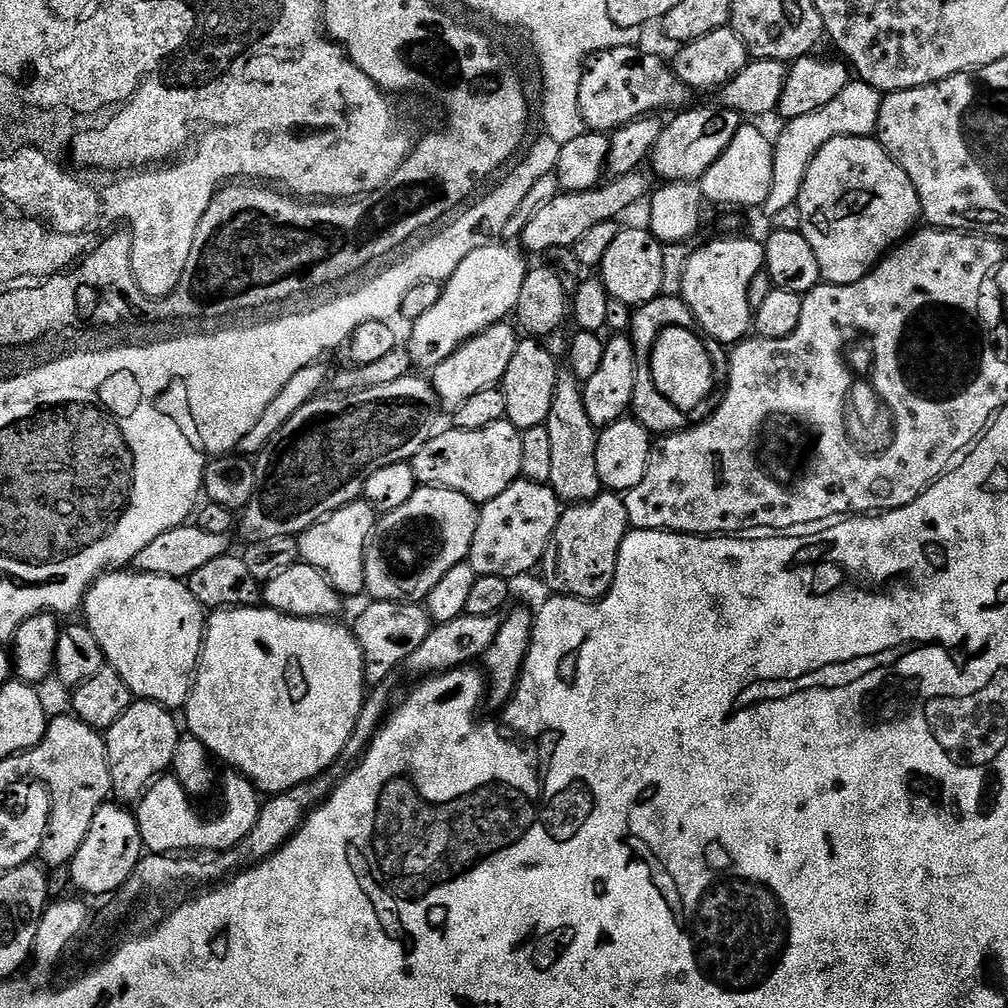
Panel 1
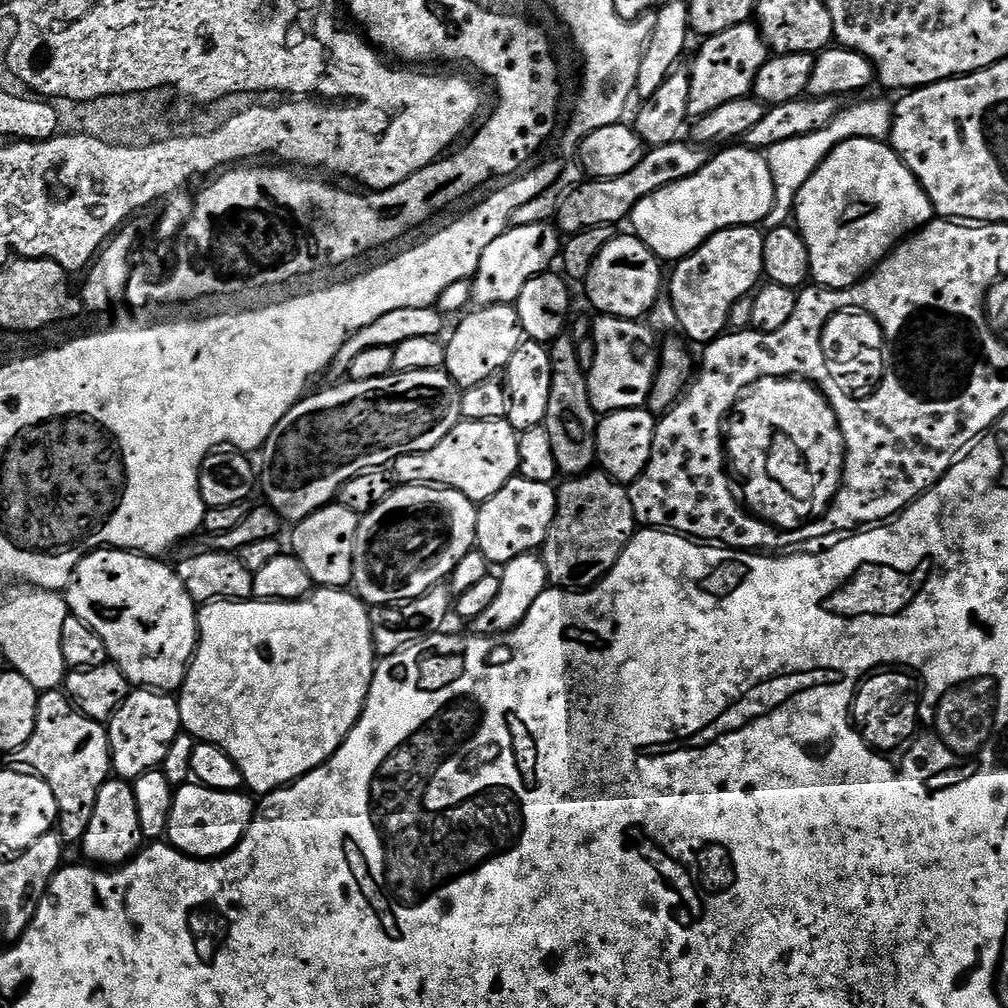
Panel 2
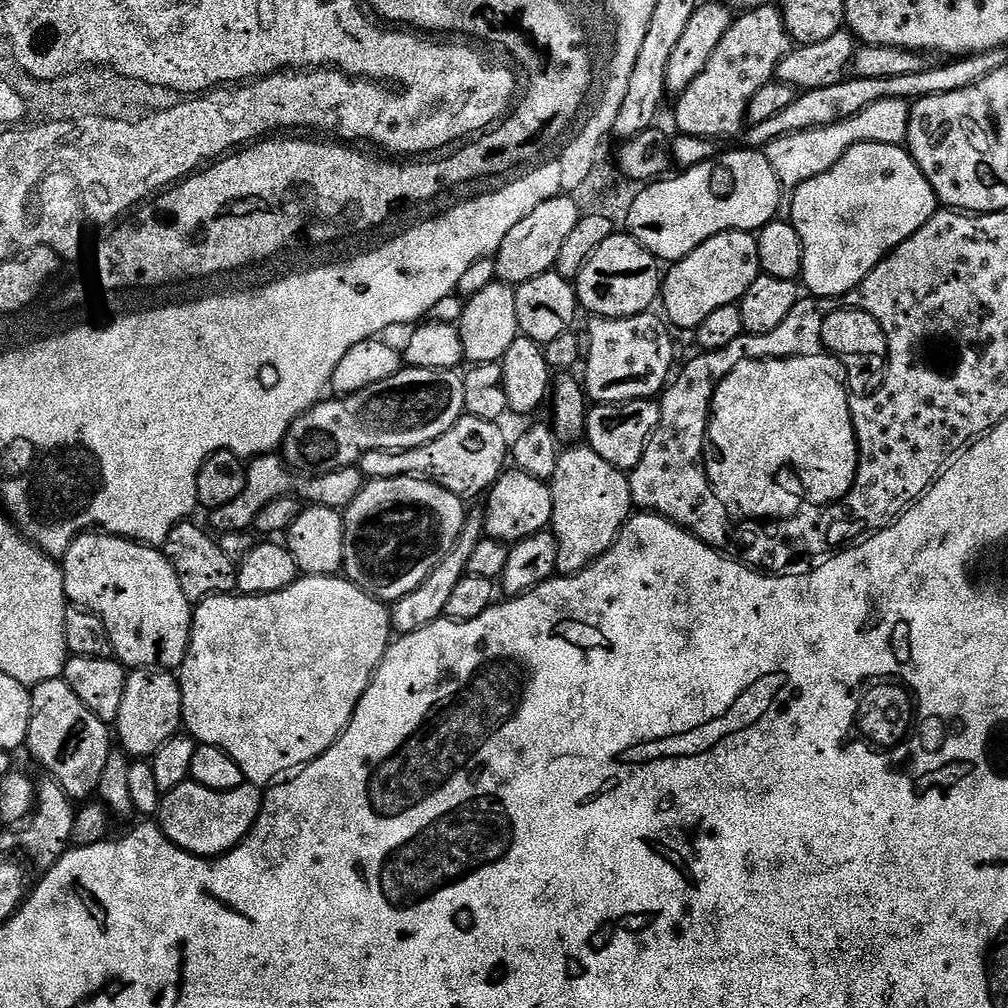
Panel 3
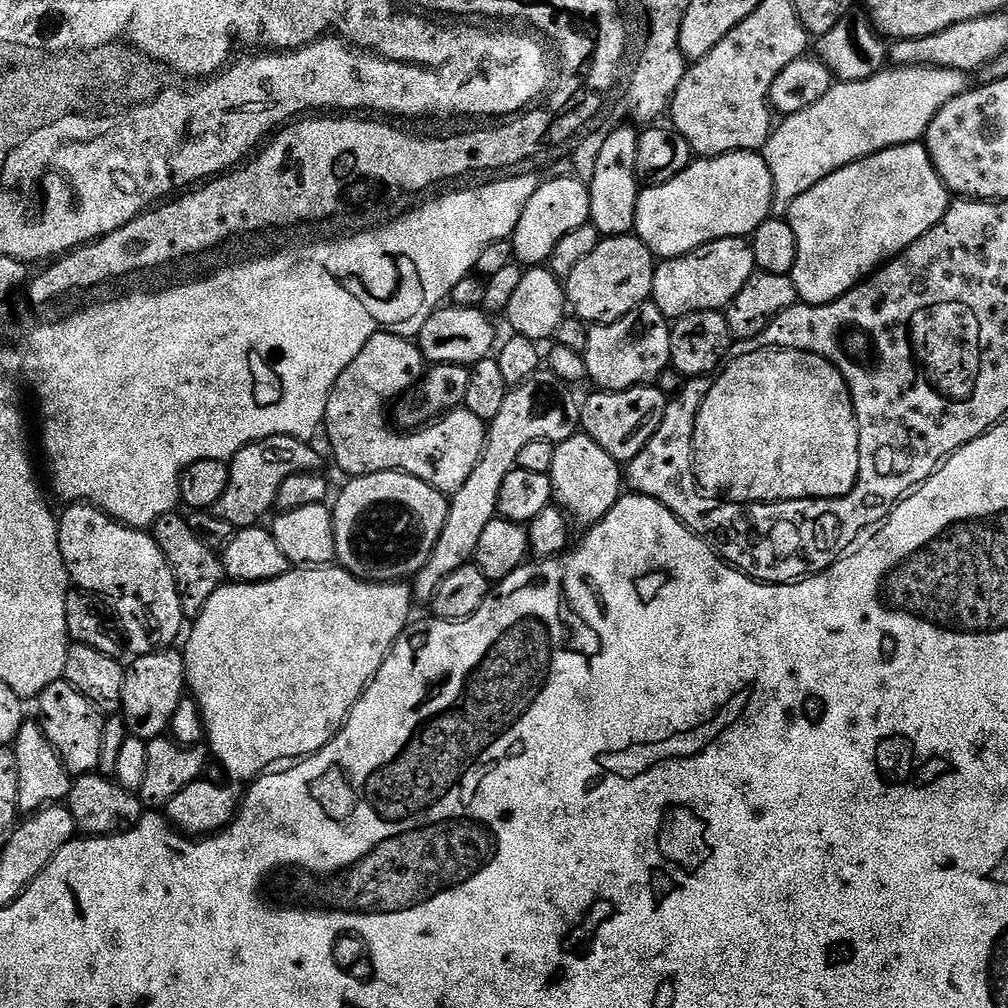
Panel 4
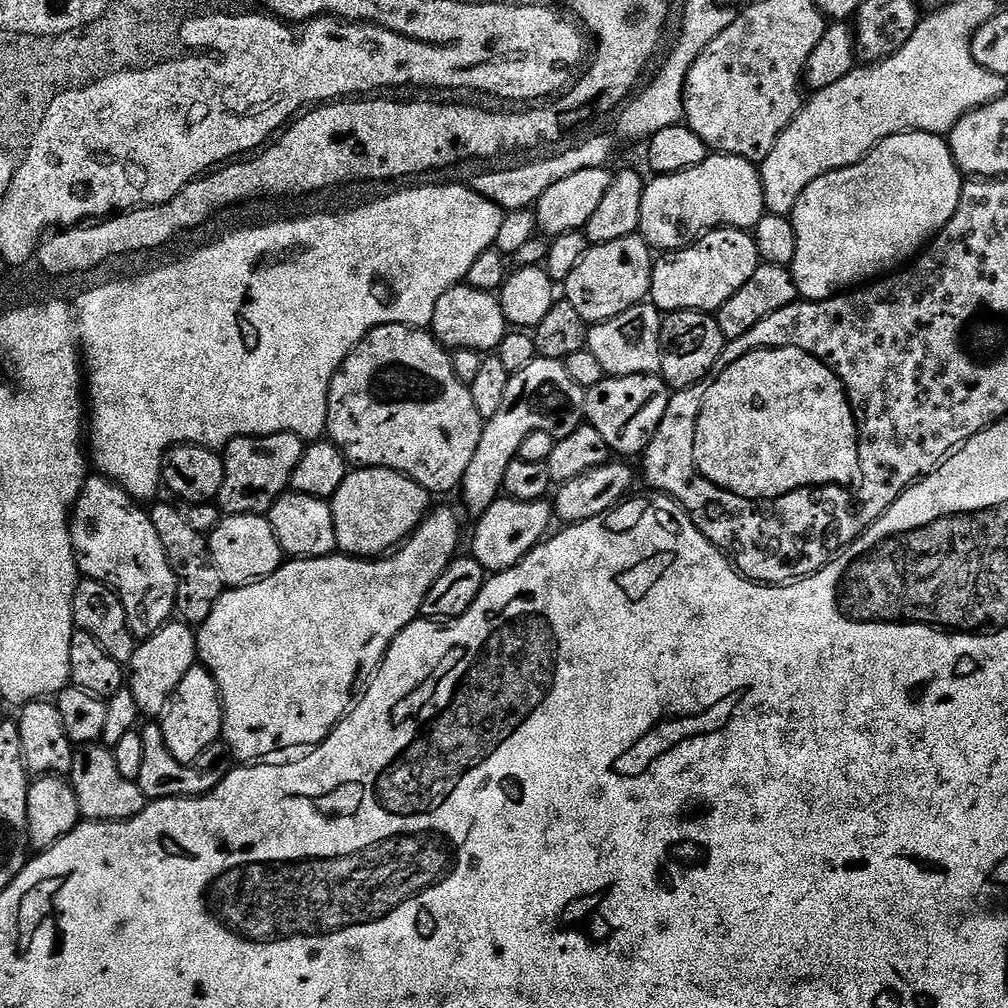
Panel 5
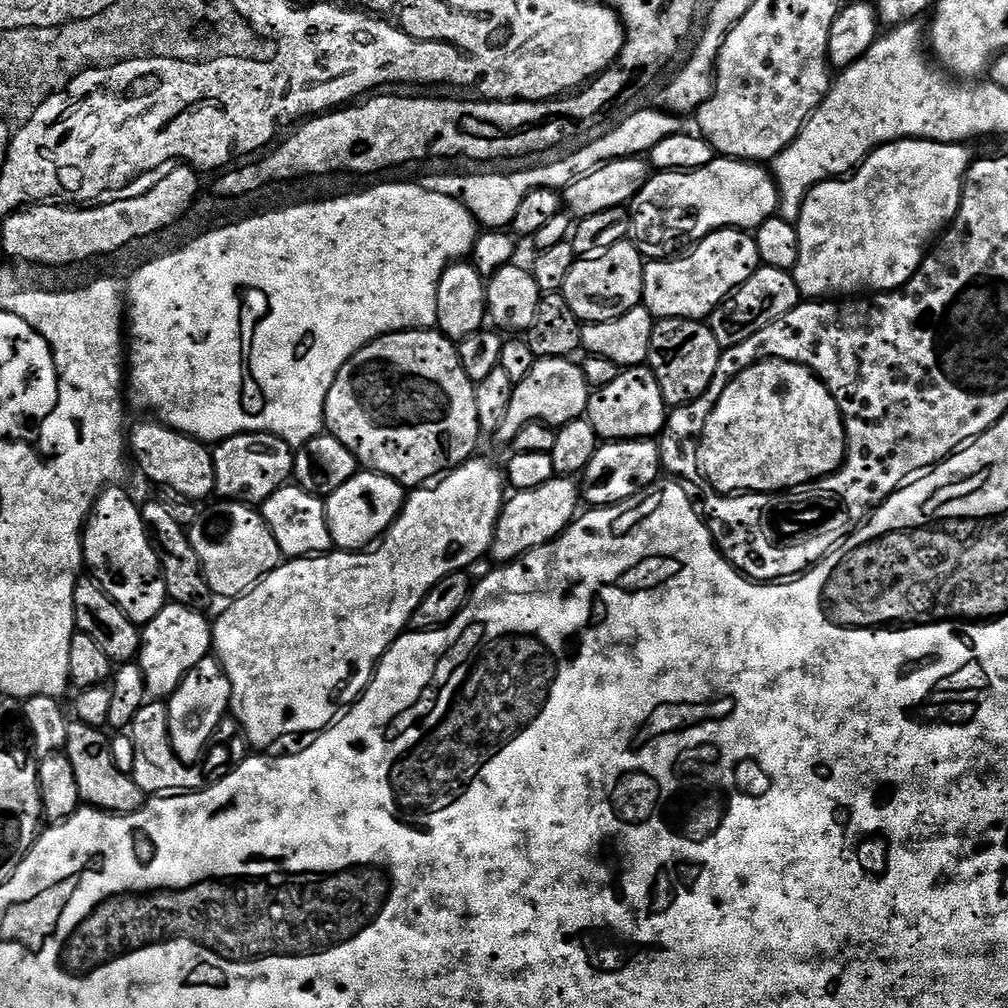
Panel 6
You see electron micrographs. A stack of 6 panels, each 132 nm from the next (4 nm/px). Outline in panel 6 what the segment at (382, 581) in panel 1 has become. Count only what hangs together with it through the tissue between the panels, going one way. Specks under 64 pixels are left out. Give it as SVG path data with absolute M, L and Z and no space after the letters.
M357 471L346 486L338 486L338 490L326 498L324 509L333 545L340 550L367 549L373 542L379 541L397 520L404 509L405 499L404 485L394 478L383 476L380 472Z

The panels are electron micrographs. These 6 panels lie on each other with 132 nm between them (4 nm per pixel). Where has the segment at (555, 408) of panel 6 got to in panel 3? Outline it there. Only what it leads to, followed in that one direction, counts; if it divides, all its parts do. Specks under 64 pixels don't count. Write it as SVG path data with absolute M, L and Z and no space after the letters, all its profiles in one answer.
M469 511L464 518L464 529L460 535L460 541L450 550L450 554L446 554L446 558L442 558L442 562L438 562L438 566L434 566L432 573L417 588L410 590L410 594L398 598L391 605L390 619L393 633L405 636L411 632L422 630L422 626L430 626L435 620L444 616L446 602L450 598L454 586L458 586L460 579L468 572L470 554L474 554L474 546L478 546L478 542L485 539L485 536L483 511Z

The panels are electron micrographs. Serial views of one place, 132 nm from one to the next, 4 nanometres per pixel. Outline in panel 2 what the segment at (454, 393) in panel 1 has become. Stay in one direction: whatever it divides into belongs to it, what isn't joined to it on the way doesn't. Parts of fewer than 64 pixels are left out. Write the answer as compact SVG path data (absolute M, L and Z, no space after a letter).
M510 304L476 306L465 311L459 320L460 325L453 330L452 337L446 340L442 368L463 390L478 386L478 382L486 382L486 378L507 369L510 358L514 358L514 350L518 350L522 333L516 309Z

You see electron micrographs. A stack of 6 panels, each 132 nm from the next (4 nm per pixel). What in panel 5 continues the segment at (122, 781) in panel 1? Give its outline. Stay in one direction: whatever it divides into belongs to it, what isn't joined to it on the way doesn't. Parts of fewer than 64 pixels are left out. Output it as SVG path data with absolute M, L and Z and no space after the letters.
M169 622L154 635L137 643L126 686L134 694L134 702L138 702L141 714L152 716L148 718L163 717L182 678L197 664L196 632L183 622Z

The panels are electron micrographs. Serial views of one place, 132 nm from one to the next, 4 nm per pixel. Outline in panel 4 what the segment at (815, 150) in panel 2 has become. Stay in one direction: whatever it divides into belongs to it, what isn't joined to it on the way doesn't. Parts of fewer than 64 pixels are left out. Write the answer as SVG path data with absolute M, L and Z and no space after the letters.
M927 64L913 68L892 66L862 82L833 83L830 94L825 94L819 102L814 102L814 106L806 106L806 110L798 110L798 114L783 117L773 127L772 134L762 149L772 179L771 215L776 218L787 217L794 198L806 194L810 186L818 186L822 178L830 178L830 174L862 158L873 156L887 148L923 141L930 122L934 122L934 114L938 114L938 110L942 110L946 102L961 96L969 87L968 80L969 77L957 68L930 68Z

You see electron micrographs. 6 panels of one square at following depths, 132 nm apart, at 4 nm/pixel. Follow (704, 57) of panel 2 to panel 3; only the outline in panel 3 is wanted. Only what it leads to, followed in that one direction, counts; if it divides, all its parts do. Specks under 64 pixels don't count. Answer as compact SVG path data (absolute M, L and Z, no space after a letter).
M765 6L762 8L753 8L745 11L743 14L737 15L732 21L730 30L726 30L726 38L722 38L722 42L718 42L718 50L714 50L714 54L710 54L710 62L706 62L706 70L702 70L702 74L698 74L698 78L694 78L694 82L690 82L690 86L685 90L680 97L675 101L676 104L676 124L680 127L679 131L685 136L701 136L707 140L719 141L720 136L736 136L745 131L746 117L748 114L748 107L750 102L754 98L754 94L758 94L758 90L762 90L762 86L773 83L776 68L782 62L782 58L790 50L790 37L786 26L784 25L784 19L780 13L779 7Z

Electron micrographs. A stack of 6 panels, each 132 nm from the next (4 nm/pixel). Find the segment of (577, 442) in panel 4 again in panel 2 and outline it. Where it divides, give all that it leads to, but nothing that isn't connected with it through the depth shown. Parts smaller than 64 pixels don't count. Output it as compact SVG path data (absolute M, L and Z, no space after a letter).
M603 470L585 472L583 476L565 479L563 483L556 488L556 513L544 539L542 559L551 587L587 590L600 583L600 579L616 565L624 548L636 535L638 525L634 518L634 506L630 506L627 487Z

